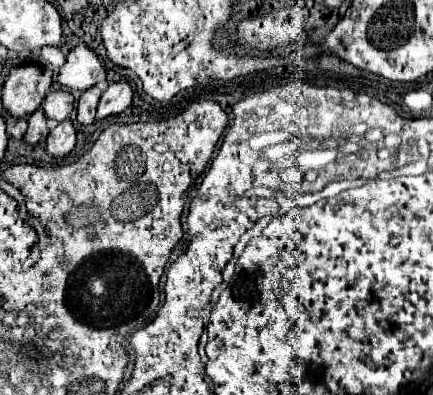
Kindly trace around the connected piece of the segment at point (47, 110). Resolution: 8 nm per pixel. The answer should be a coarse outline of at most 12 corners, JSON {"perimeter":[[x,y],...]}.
{"perimeter":[[50,92],[42,104],[46,118],[64,122],[74,110],[70,92]]}

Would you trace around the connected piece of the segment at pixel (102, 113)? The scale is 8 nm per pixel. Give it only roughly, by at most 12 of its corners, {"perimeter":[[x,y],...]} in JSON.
{"perimeter":[[126,80],[102,94],[96,118],[122,114],[132,104]]}

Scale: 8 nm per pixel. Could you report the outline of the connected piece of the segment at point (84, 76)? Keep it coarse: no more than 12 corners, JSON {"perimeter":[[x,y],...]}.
{"perimeter":[[84,44],[70,50],[58,84],[78,92],[106,80],[100,58]]}

